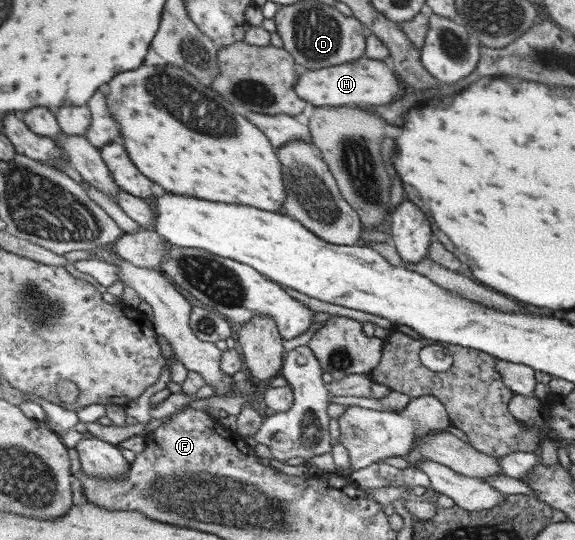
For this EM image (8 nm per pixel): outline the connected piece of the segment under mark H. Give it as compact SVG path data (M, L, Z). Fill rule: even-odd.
M359 57L344 64L304 71L297 75L293 89L298 97L314 107L380 106L394 101L403 84L384 61Z

